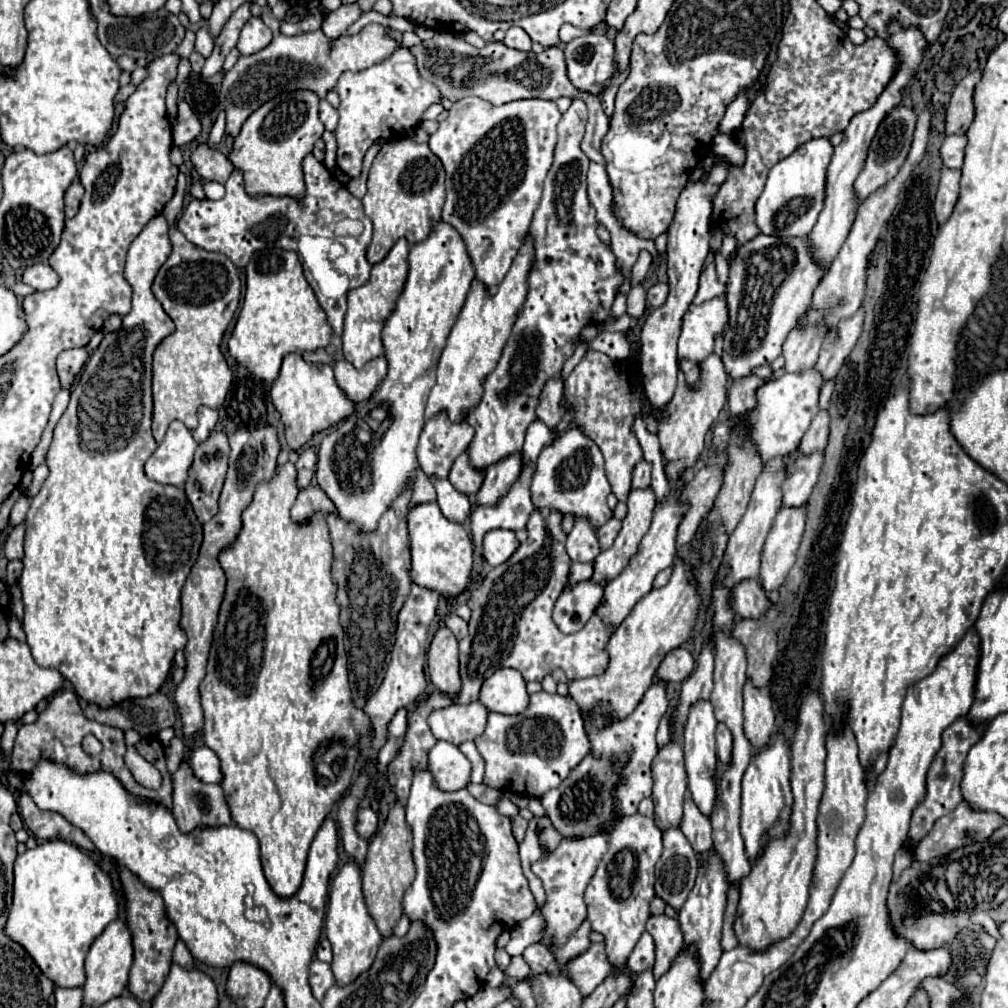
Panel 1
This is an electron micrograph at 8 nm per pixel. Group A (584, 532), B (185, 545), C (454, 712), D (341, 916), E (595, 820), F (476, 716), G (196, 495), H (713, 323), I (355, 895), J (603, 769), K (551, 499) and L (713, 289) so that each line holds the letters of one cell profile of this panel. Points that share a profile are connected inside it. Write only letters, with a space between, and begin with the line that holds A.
A
B
C F
D I
E J
G
H
K
L

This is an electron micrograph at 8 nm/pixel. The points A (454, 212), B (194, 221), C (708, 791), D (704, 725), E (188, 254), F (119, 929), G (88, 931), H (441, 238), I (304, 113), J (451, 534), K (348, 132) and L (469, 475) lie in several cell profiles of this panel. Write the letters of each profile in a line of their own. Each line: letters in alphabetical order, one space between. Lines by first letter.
A
B
C D
E
F
G
H
I
J
K
L

